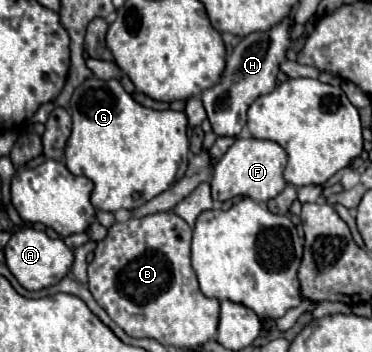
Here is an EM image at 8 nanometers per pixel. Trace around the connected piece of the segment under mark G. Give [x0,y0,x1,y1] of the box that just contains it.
[65,78,187,210]

